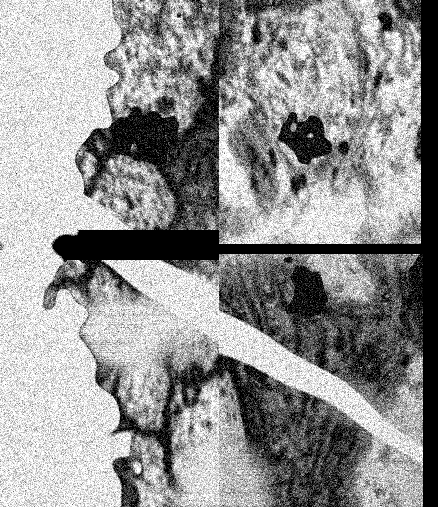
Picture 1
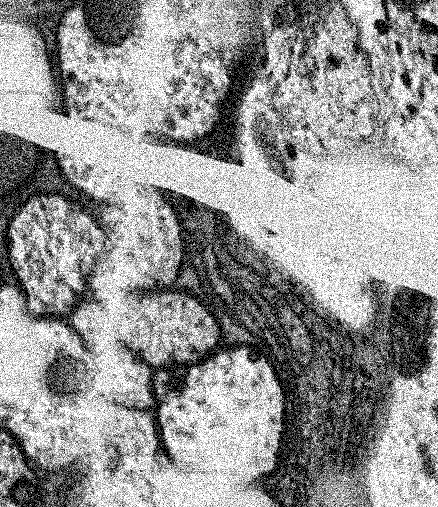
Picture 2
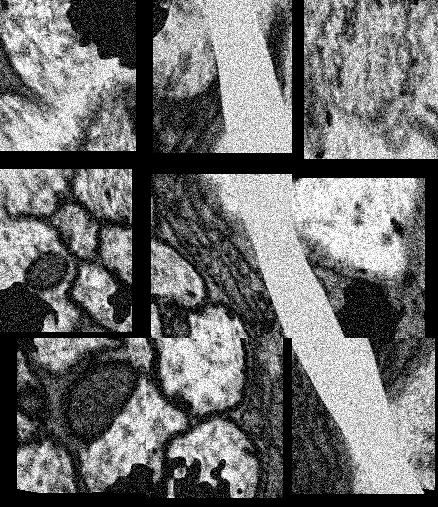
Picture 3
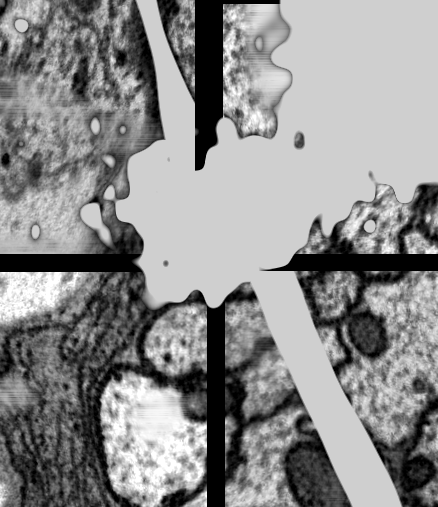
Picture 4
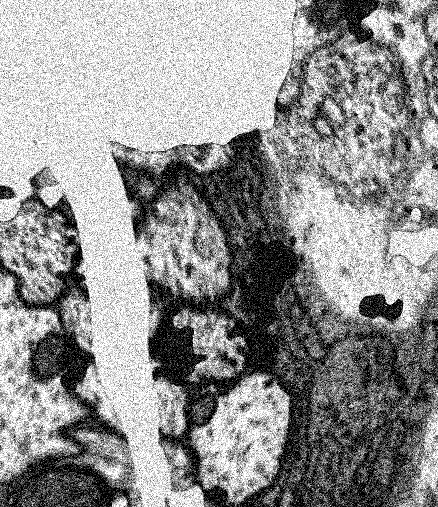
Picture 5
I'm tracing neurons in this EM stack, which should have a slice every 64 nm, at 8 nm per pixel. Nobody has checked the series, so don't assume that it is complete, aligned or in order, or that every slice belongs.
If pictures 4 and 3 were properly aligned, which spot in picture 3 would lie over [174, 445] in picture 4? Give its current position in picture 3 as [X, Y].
[191, 357]

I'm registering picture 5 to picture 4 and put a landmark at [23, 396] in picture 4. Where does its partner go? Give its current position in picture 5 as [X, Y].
[371, 405]

